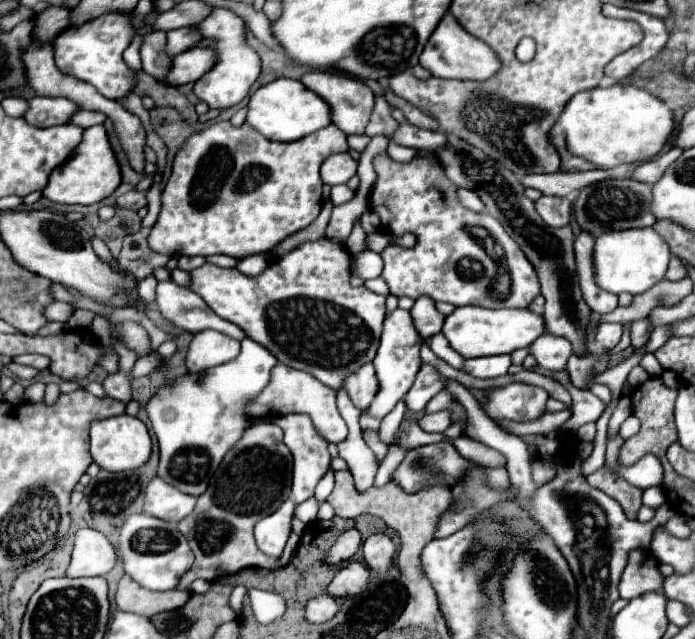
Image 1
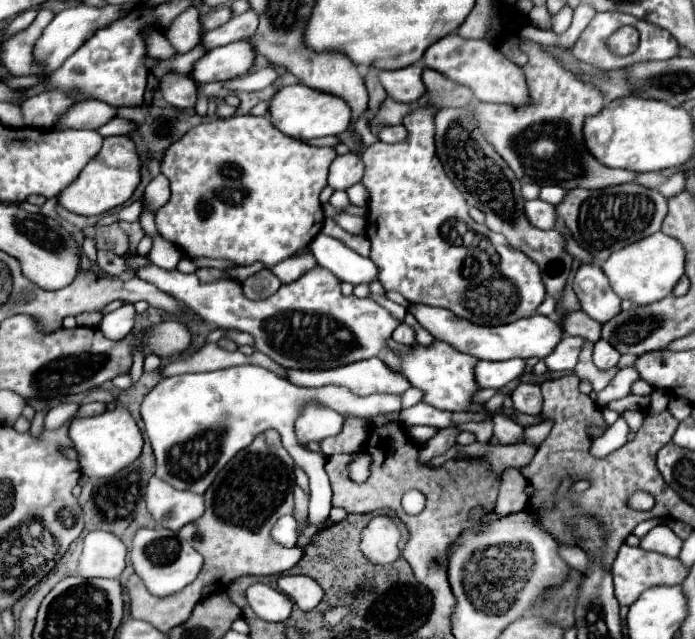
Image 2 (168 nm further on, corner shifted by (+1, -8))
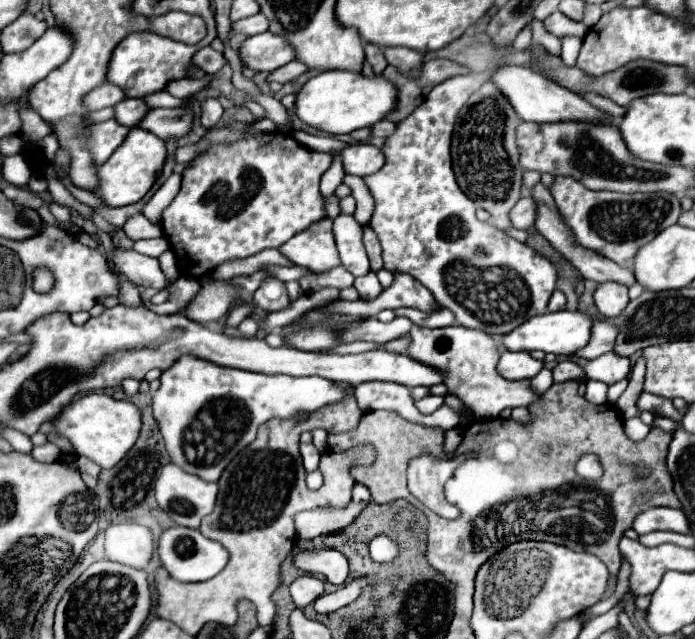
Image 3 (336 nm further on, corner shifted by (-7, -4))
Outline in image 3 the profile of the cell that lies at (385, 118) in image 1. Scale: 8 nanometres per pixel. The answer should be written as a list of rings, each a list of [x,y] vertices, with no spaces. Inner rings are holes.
[[[366,44],[366,62],[374,68],[376,74],[382,74],[386,68],[386,58],[384,58],[382,48],[374,44]]]

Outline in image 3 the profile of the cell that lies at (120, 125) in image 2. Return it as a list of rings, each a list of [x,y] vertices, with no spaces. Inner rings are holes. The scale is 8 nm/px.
[[[184,108],[170,110],[150,110],[140,122],[138,128],[156,134],[158,138],[180,138],[192,128],[192,112]]]

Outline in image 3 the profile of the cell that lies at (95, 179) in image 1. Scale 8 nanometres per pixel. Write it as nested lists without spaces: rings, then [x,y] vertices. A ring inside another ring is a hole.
[[[132,128],[124,142],[114,150],[114,154],[98,168],[98,178],[100,178],[100,190],[92,190],[98,198],[106,202],[110,208],[126,206],[138,202],[156,182],[166,158],[166,146],[164,142],[154,136],[152,132],[146,132],[142,128]]]

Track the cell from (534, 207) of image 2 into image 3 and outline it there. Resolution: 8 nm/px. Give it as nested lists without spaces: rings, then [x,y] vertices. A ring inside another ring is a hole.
[[[530,196],[520,198],[520,202],[510,210],[510,220],[518,230],[532,228],[536,220],[536,202],[532,202]]]

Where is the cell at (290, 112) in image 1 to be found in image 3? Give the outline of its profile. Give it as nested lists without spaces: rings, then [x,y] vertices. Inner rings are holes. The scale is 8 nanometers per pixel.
[[[328,70],[310,78],[296,94],[296,116],[322,132],[332,136],[350,134],[362,126],[380,122],[396,104],[396,88],[384,78],[366,78],[346,70]]]

